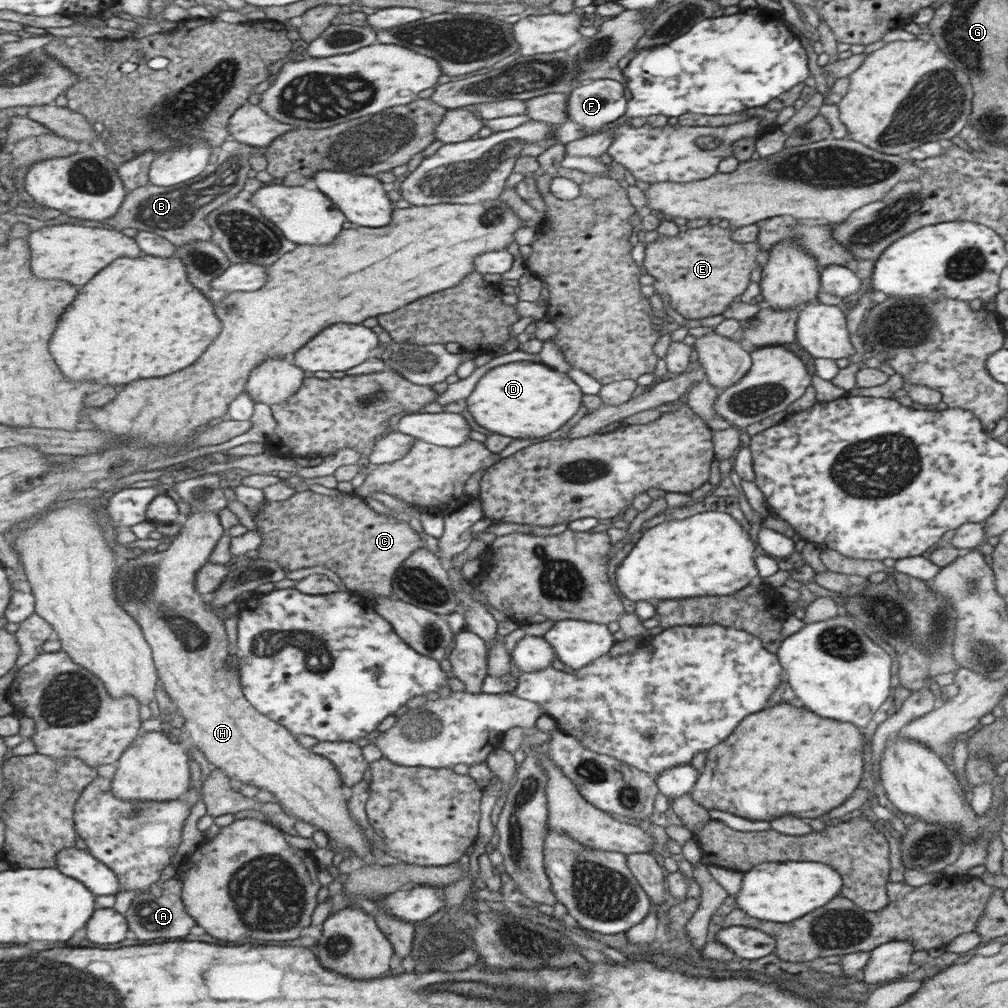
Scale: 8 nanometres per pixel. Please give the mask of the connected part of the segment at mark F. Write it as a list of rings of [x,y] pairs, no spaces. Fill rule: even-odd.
[[[592,80],[577,84],[567,97],[565,114],[569,121],[581,126],[583,135],[592,135],[625,112],[623,86],[611,80]]]

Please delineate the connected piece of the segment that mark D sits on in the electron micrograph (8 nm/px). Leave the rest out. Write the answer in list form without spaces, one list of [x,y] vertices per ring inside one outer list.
[[[509,362],[495,366],[493,370],[485,372],[475,383],[472,392],[463,401],[465,409],[469,411],[475,424],[483,426],[491,433],[505,435],[509,438],[538,438],[540,440],[551,438],[551,432],[555,432],[559,426],[563,426],[579,408],[581,392],[573,384],[566,373],[555,371],[543,364],[531,362]]]

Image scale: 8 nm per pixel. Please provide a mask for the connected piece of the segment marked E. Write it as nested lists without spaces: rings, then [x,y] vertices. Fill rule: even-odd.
[[[705,221],[705,224],[698,228],[689,228],[685,231],[677,232],[673,236],[659,235],[652,242],[648,242],[644,248],[644,257],[642,265],[645,266],[645,272],[653,276],[655,281],[652,286],[654,292],[661,295],[664,304],[670,312],[679,320],[707,318],[721,314],[723,308],[733,302],[735,296],[739,296],[745,290],[743,282],[743,270],[755,268],[755,252],[757,244],[739,243],[731,238],[732,232],[726,229],[725,225],[718,221]]]

